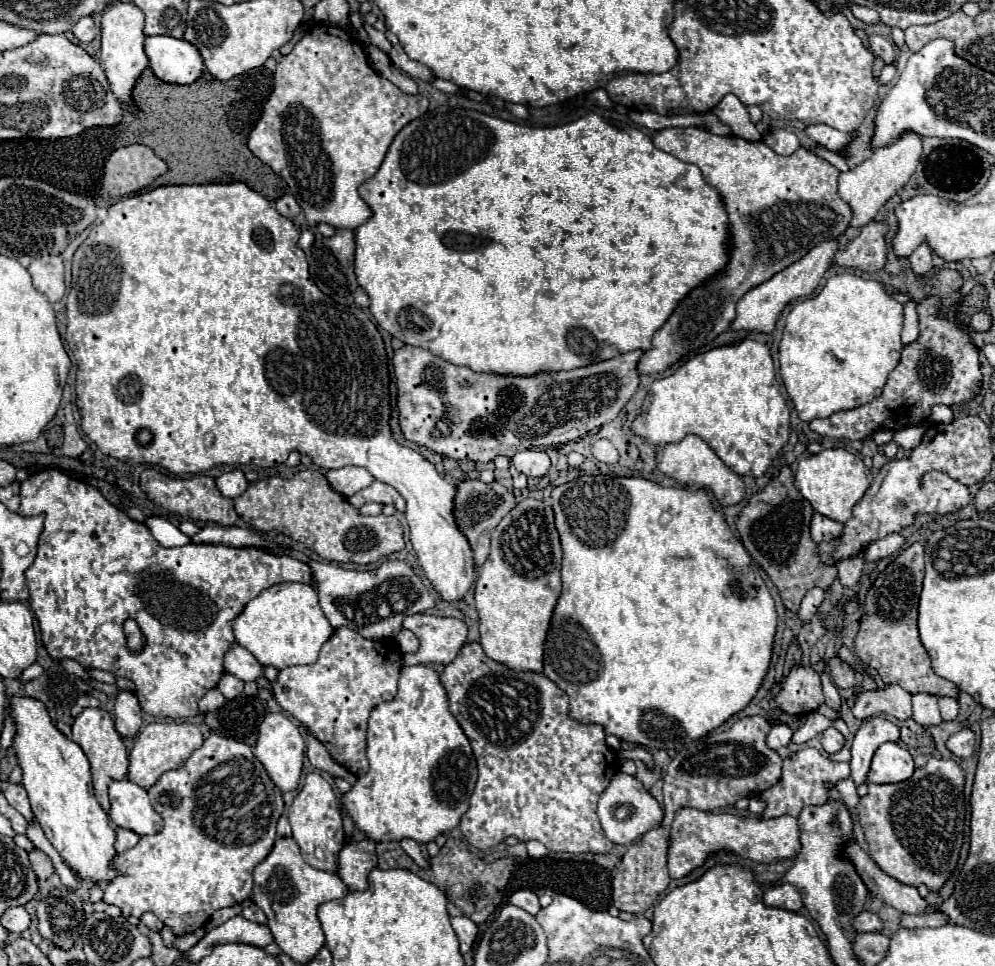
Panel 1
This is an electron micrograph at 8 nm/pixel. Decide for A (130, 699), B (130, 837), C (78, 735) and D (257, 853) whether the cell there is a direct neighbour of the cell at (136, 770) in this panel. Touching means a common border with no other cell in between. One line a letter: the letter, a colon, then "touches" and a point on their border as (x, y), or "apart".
A: touches (137, 732)
B: apart
C: touches (128, 761)
D: touches (178, 767)

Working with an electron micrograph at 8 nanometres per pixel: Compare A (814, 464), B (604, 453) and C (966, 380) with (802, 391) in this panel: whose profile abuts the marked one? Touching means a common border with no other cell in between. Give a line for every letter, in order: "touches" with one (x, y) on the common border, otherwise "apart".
A: apart
B: apart
C: touches (868, 401)

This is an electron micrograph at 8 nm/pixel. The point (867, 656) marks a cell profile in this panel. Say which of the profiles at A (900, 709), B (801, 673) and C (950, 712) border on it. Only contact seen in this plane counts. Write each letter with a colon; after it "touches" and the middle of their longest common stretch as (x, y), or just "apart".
A: touches (900, 686)
B: apart
C: touches (948, 696)

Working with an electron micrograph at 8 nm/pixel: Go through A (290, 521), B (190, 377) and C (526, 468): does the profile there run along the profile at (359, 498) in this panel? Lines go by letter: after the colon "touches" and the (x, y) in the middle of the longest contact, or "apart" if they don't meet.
A: touches (353, 504)
B: touches (395, 489)
C: apart

